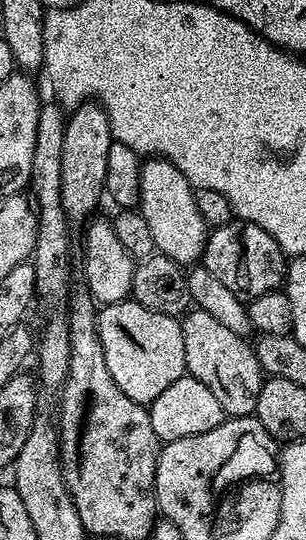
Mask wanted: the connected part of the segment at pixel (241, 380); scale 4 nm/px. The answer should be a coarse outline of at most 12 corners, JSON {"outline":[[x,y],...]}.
{"outline":[[212,314],[181,317],[186,371],[227,417],[252,416],[264,373]]}

